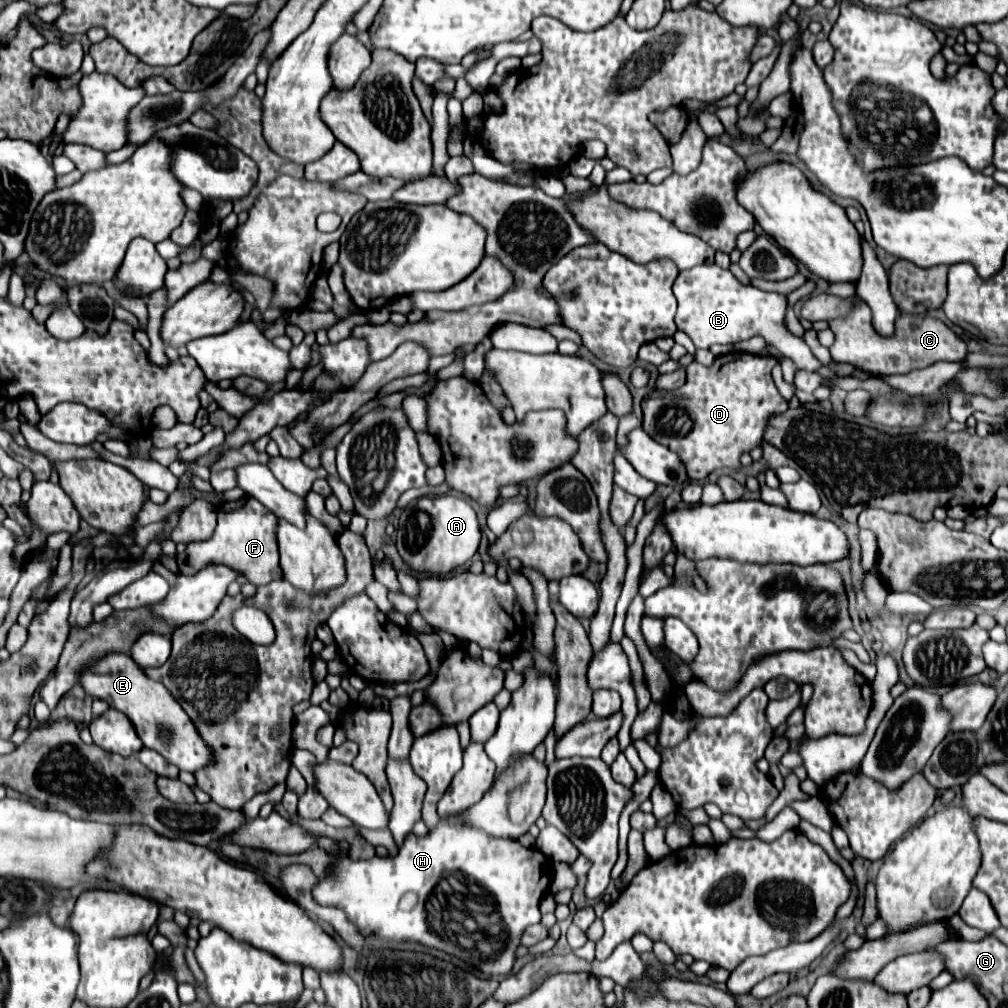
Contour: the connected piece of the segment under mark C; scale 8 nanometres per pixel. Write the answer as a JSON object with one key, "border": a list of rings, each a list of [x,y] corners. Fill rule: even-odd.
{"border":[[[858,301],[848,315],[828,321],[834,331],[834,343],[830,355],[838,363],[850,363],[862,371],[878,375],[910,373],[912,369],[924,369],[936,361],[962,361],[966,357],[966,343],[940,319],[928,315],[900,315],[896,319],[896,335],[880,337],[872,329],[872,313],[864,301]]]}

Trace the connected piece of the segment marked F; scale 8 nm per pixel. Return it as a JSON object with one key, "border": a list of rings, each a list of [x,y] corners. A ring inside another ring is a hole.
{"border":[[[242,497],[240,500],[225,502],[218,509],[218,527],[214,535],[206,541],[188,543],[186,551],[176,557],[180,573],[194,575],[200,569],[208,567],[208,563],[224,563],[240,571],[250,583],[266,585],[274,579],[282,579],[280,563],[278,563],[278,545],[276,545],[276,525],[278,517],[268,511],[260,501],[252,497]]]}

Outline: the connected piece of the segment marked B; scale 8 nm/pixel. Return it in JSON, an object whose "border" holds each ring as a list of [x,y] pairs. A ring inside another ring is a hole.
{"border":[[[696,265],[680,271],[672,289],[678,299],[676,327],[684,331],[698,349],[708,349],[716,343],[738,343],[760,335],[766,343],[790,357],[798,369],[816,371],[822,367],[822,363],[810,353],[808,345],[784,327],[786,299],[782,295],[762,291],[754,285],[742,285],[730,271],[724,271],[718,265]]]}

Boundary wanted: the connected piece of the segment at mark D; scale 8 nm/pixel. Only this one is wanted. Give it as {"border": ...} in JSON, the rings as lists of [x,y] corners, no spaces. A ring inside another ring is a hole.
{"border":[[[742,351],[720,355],[710,367],[692,361],[686,367],[688,377],[682,387],[670,391],[652,387],[646,391],[642,401],[642,429],[658,443],[676,451],[694,481],[706,479],[716,469],[740,469],[740,455],[762,447],[770,419],[788,411],[788,403],[772,379],[776,365],[778,361],[772,357]],[[664,397],[670,397],[672,403],[646,407],[648,399]]]}

